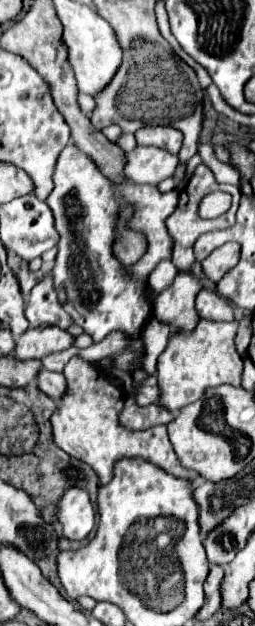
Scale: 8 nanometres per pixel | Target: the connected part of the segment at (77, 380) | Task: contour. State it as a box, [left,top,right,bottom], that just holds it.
[50,356,200,486]

